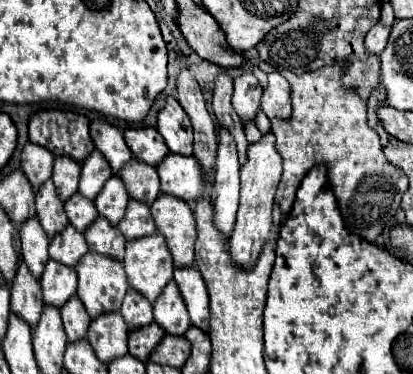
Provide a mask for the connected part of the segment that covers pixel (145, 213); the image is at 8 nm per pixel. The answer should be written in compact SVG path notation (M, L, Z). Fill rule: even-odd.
M131 199L129 205L127 205L127 213L119 221L117 227L121 229L121 233L125 235L127 241L153 235L155 233L155 223L153 223L153 217L149 213L149 205Z

